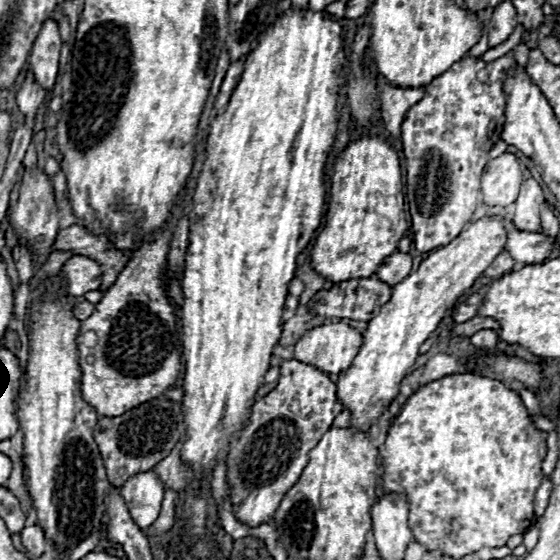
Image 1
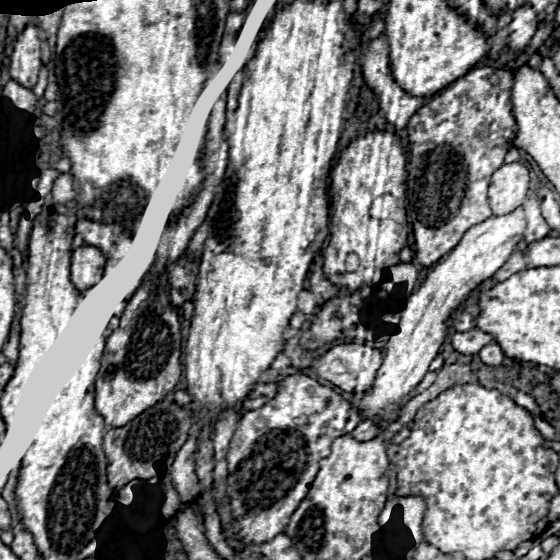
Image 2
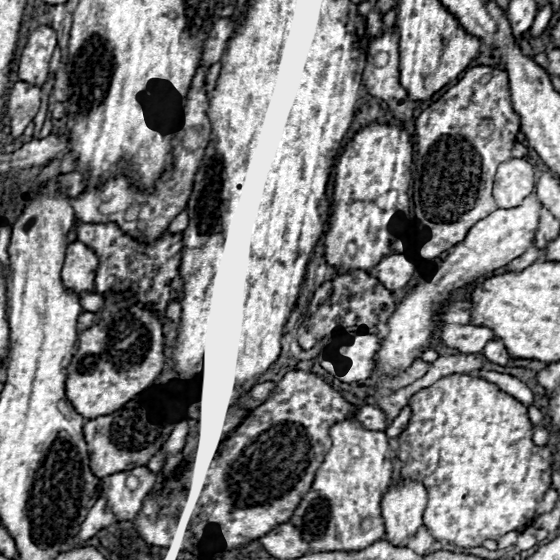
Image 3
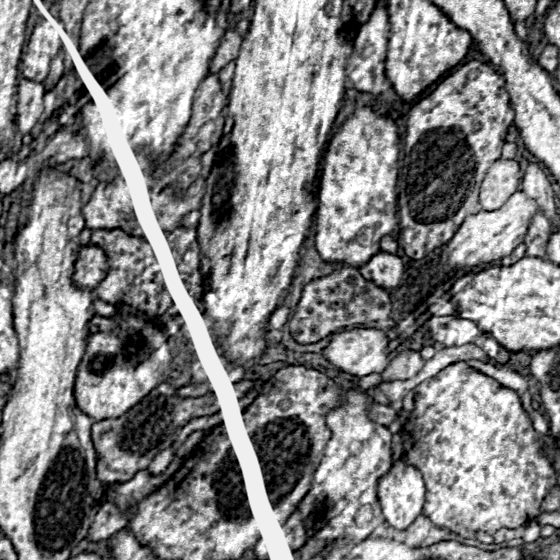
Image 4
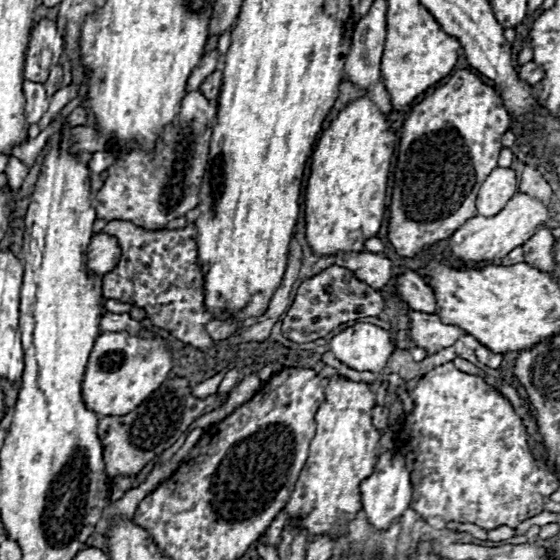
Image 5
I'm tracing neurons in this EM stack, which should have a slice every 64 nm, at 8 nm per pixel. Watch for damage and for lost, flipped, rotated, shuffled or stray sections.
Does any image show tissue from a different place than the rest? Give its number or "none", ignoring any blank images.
none

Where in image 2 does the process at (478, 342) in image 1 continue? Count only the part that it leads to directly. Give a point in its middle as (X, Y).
(492, 354)

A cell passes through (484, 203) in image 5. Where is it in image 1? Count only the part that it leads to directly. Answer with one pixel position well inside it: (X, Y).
(501, 180)

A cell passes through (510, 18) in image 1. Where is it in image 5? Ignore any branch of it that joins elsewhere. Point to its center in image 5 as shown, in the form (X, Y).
(510, 5)

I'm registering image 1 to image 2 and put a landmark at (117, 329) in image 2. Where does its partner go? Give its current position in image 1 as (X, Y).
(98, 316)

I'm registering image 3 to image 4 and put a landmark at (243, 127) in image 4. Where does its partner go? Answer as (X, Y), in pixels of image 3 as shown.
(231, 127)

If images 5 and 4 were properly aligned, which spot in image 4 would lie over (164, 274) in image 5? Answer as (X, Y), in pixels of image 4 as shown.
(154, 276)

